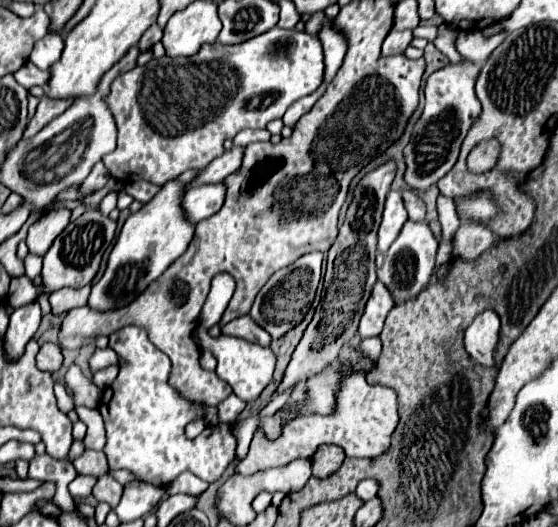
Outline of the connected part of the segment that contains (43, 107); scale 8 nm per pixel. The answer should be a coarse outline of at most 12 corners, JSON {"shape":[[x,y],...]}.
{"shape":[[40,98],[24,138],[34,136],[52,118],[60,116],[72,100]]}

